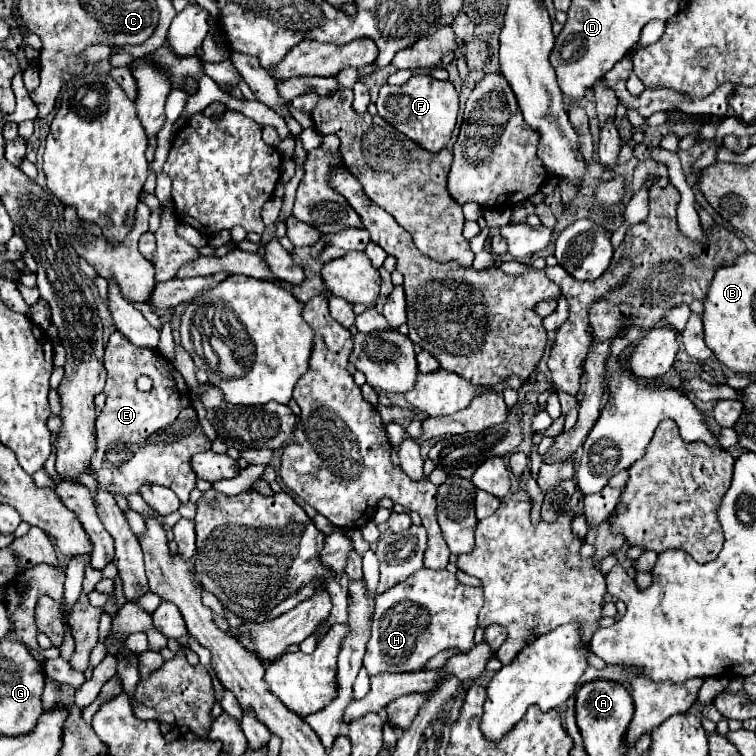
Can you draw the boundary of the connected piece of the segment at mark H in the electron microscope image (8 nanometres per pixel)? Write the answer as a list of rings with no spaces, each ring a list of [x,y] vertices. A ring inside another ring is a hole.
[[[422,568],[376,596],[372,636],[364,654],[364,668],[370,676],[378,672],[414,672],[432,656],[458,646],[468,652],[474,646],[478,612],[484,604],[480,586],[464,586],[448,570]]]

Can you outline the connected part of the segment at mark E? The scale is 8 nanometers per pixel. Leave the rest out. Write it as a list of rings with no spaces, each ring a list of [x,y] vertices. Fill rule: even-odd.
[[[122,332],[110,336],[104,366],[108,370],[104,386],[106,406],[96,418],[98,446],[94,460],[90,460],[100,484],[112,494],[122,496],[138,492],[142,484],[158,484],[170,488],[180,502],[188,502],[198,480],[190,460],[198,452],[210,450],[212,442],[202,432],[184,378],[158,350],[134,346]],[[140,376],[152,378],[154,384],[150,392],[136,388]]]

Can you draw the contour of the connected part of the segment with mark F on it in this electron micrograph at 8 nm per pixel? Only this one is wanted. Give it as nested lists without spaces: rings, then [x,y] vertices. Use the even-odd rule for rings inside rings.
[[[426,74],[412,76],[406,84],[402,86],[392,86],[386,84],[380,88],[380,96],[376,100],[378,114],[398,128],[398,132],[406,134],[410,140],[420,144],[422,148],[430,152],[442,150],[456,126],[456,114],[458,114],[458,92],[454,90],[450,80],[436,80]]]

